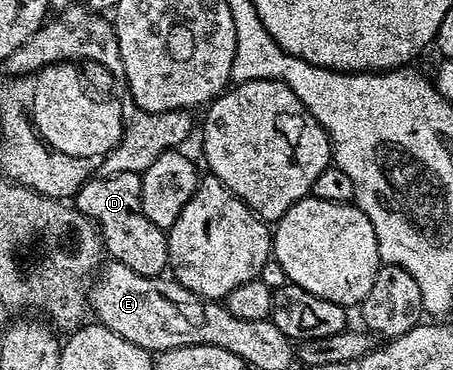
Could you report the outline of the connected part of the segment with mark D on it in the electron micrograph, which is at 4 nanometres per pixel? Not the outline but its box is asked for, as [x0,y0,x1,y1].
[73,172,169,278]

